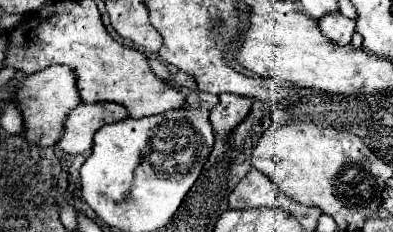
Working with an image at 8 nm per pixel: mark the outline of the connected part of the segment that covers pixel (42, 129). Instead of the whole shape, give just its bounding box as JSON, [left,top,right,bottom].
[18,65,82,147]

